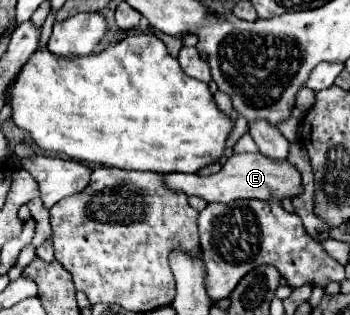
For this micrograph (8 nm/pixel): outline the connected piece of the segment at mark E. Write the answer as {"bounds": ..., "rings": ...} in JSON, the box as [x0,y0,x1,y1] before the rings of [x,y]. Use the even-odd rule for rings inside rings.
{"bounds":[164,153,304,203],"rings":[[[260,153],[232,155],[216,175],[202,177],[198,173],[172,173],[172,175],[164,175],[164,181],[172,191],[184,191],[186,195],[196,195],[206,201],[220,201],[220,203],[230,203],[236,199],[282,201],[286,197],[290,197],[290,199],[298,197],[304,191],[302,175],[292,163],[288,163],[286,159],[284,161],[268,159],[266,155],[260,155]]]}

